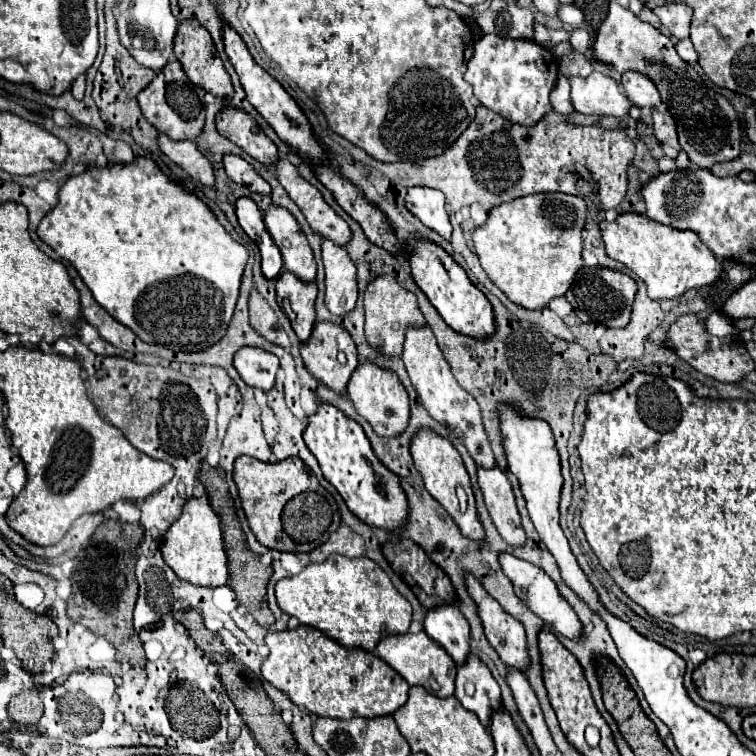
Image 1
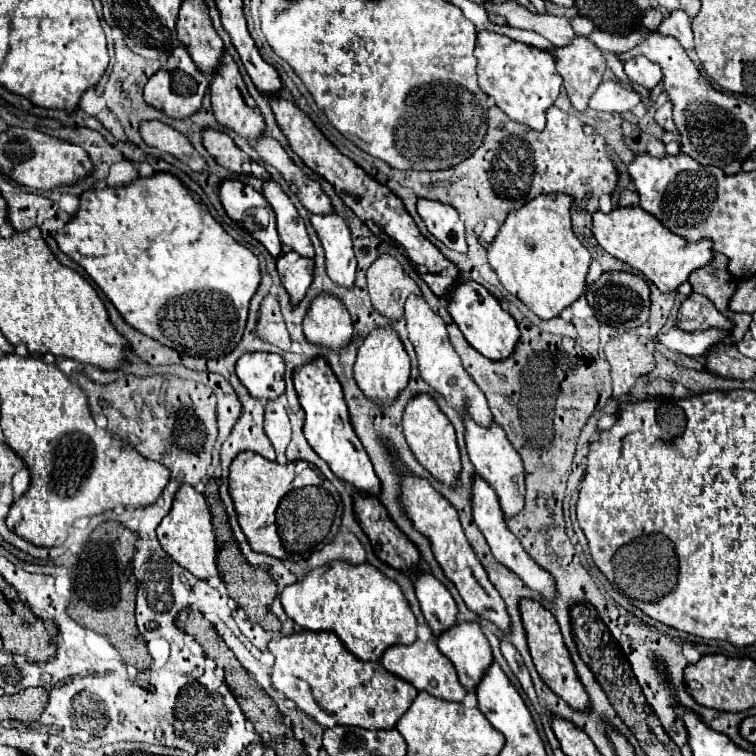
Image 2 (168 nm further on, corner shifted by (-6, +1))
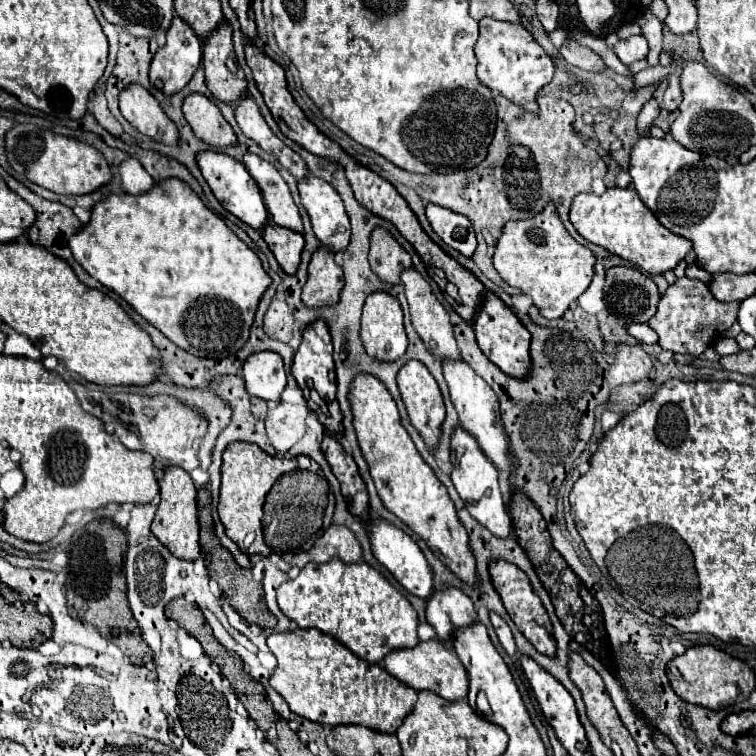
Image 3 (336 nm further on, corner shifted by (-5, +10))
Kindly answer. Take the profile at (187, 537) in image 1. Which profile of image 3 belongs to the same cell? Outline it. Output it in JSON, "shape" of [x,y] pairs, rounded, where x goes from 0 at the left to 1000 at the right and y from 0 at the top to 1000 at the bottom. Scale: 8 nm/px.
{"shape":[[[224,616],[216,619],[216,630],[210,635],[213,643],[213,664],[205,680],[205,688],[200,693],[202,706],[208,709],[208,714],[234,738],[245,738],[245,741],[255,741],[266,733],[266,722],[263,722],[263,688],[261,688],[261,664],[258,664],[258,643],[253,630],[234,616]]]}

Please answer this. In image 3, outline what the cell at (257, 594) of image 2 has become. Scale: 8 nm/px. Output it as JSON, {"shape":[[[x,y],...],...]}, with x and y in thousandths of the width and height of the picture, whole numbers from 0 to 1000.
{"shape":[[[274,643],[266,646],[261,651],[261,683],[263,683],[263,696],[266,696],[266,706],[263,706],[263,714],[266,714],[266,735],[271,741],[271,749],[274,749],[274,757],[276,757],[276,765],[284,767],[290,772],[290,778],[295,780],[298,791],[306,796],[306,802],[313,807],[313,812],[327,820],[329,825],[340,825],[345,831],[361,831],[366,825],[366,817],[353,807],[351,796],[348,796],[348,772],[345,770],[337,770],[335,762],[332,762],[332,754],[329,751],[319,751],[303,728],[298,728],[284,704],[282,704],[282,685],[279,685],[279,656],[276,656],[276,648]]]}

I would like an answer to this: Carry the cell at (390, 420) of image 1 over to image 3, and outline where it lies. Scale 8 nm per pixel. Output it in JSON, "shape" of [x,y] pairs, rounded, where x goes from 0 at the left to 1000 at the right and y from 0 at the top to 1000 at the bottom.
{"shape":[[[493,386],[480,402],[478,450],[488,471],[517,479],[536,468],[538,444],[533,437],[533,413],[525,394],[509,386]]]}

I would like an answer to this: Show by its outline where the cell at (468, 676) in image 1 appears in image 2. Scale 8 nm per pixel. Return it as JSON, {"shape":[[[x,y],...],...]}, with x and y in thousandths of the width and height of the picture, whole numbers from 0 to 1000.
{"shape":[[[606,824],[579,843],[582,861],[601,877],[608,903],[624,917],[651,880],[651,858],[632,824]]]}

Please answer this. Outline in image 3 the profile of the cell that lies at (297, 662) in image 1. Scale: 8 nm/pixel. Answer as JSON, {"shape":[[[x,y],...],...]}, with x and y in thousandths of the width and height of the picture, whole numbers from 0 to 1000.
{"shape":[[[425,833],[364,836],[353,844],[353,854],[369,876],[358,894],[358,907],[393,947],[411,955],[430,960],[472,958],[504,971],[522,971],[552,929],[546,910],[520,897],[501,878],[478,873]]]}

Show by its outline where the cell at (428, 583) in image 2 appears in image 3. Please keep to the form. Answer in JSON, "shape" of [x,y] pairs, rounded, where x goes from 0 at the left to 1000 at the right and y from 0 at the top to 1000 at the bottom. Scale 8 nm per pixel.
{"shape":[[[493,685],[491,696],[488,696],[488,717],[491,717],[493,735],[501,741],[501,746],[507,746],[538,783],[544,783],[560,794],[565,794],[570,788],[573,757],[565,746],[562,735],[557,733],[554,722],[544,714],[544,709],[538,709],[530,698],[522,698],[520,693],[515,693],[507,685]]]}

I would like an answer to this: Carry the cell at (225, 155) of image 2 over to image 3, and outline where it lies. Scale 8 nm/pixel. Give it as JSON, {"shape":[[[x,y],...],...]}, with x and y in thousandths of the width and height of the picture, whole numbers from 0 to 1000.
{"shape":[[[250,124],[242,132],[242,151],[258,180],[271,190],[290,193],[311,193],[313,180],[303,161],[295,156],[292,146],[269,124]]]}

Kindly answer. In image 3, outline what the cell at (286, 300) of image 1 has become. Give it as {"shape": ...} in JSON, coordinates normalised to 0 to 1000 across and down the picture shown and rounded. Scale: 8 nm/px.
{"shape":[[[351,296],[345,302],[345,312],[353,320],[353,325],[358,328],[369,352],[380,362],[390,362],[396,354],[398,331],[403,323],[401,310],[388,307],[382,302],[374,302],[374,299],[366,299],[366,296]]]}

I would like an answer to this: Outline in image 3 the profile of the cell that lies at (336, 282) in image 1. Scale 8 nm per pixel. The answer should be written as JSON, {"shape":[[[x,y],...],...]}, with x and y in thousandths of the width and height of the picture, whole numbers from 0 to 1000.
{"shape":[[[414,230],[396,238],[393,246],[422,320],[435,325],[440,333],[456,331],[462,323],[464,299],[446,251]]]}

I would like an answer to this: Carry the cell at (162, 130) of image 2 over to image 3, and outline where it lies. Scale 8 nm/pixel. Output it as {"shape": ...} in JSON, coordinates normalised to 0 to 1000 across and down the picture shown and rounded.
{"shape":[[[171,111],[157,124],[157,146],[163,156],[181,169],[187,177],[216,188],[216,190],[234,190],[234,169],[213,146],[208,130],[187,116],[187,111]]]}

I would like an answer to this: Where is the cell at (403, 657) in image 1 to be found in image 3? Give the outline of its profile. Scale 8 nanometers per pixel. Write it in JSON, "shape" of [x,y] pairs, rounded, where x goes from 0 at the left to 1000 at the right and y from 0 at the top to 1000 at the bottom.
{"shape":[[[565,847],[565,849],[554,849],[549,857],[533,857],[533,860],[520,860],[507,870],[507,881],[509,886],[522,894],[525,899],[536,902],[541,910],[557,915],[557,913],[570,913],[578,921],[589,923],[589,926],[610,926],[618,921],[618,910],[620,910],[620,899],[618,899],[618,889],[610,878],[610,873],[604,870],[604,865],[583,852],[581,847]]]}

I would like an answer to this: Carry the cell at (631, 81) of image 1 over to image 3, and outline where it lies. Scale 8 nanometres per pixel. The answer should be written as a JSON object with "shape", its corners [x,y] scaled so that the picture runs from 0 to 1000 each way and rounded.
{"shape":[[[832,48],[829,53],[819,53],[811,61],[811,69],[824,85],[837,85],[840,79],[856,74],[856,53],[851,48]]]}

